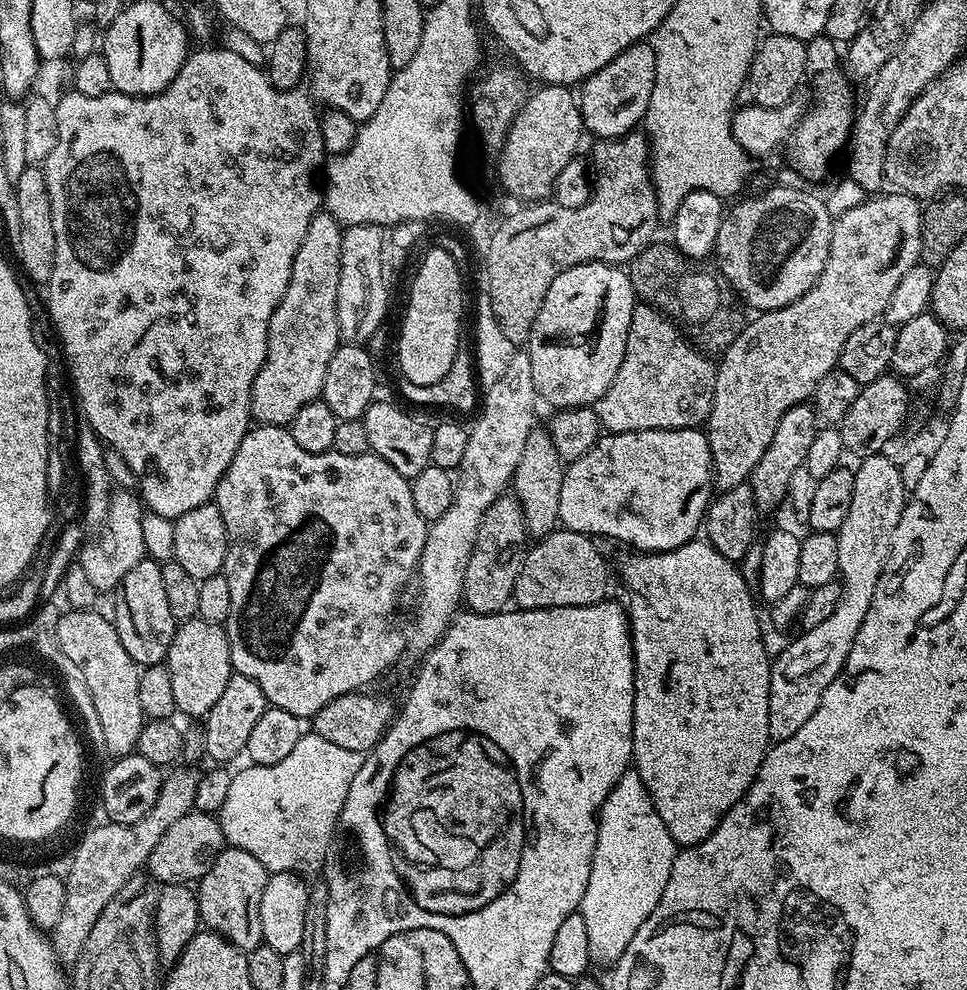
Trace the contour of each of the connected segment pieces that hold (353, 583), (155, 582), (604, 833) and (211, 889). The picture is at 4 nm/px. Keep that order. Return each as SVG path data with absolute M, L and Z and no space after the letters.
M261 424L249 427L248 432L242 438L242 442L238 446L238 450L234 454L234 458L230 458L230 466L226 466L226 474L222 474L222 478L216 487L214 502L218 506L218 510L222 510L222 522L226 522L226 534L228 535L228 549L226 550L226 562L222 575L226 578L226 582L230 582L230 614L226 621L226 631L228 633L228 645L230 646L230 658L232 659L233 669L239 675L250 678L254 682L258 682L258 686L262 686L262 694L266 694L269 705L282 710L290 710L290 714L301 718L311 718L321 710L322 706L326 706L334 698L339 695L345 695L348 692L354 692L363 689L371 680L376 680L400 655L404 652L404 632L400 629L400 620L396 617L396 607L400 604L400 595L404 592L404 587L408 583L413 583L414 577L417 575L420 559L422 558L422 550L424 543L428 537L430 527L429 521L422 518L422 514L418 514L418 510L414 506L414 494L409 477L398 474L398 470L394 470L394 466L390 466L390 462L386 462L382 457L369 454L366 456L351 456L350 454L338 454L337 452L307 452L302 450L302 446L298 446L298 442L294 442L291 431L287 427L279 424Z
M151 558L140 560L138 566L122 578L118 595L114 623L122 646L126 646L126 654L141 666L165 663L178 621L174 614L170 614L170 598L166 598L166 586L162 583L162 570L157 561Z
M629 770L614 786L614 790L610 790L606 802L602 802L599 817L590 882L586 882L586 894L578 910L582 914L582 922L586 922L592 964L612 966L622 958L626 946L630 946L630 938L638 934L638 926L642 926L642 922L650 918L654 906L658 906L658 898L662 898L666 882L670 882L670 870L674 870L678 845L670 830L666 830L666 822L662 822L642 778L634 770Z
M225 846L196 888L201 925L209 932L226 937L245 954L263 944L262 890L266 890L269 875L268 868L258 858L254 858L254 854L248 854L241 848Z

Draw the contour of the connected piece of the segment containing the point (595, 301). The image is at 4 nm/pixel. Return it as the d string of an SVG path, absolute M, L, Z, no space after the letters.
M595 260L589 264L570 266L570 270L562 270L562 274L550 282L550 290L546 290L546 298L542 298L538 318L534 318L526 341L530 374L534 378L537 397L542 398L543 403L545 400L548 404L556 404L552 406L557 409L587 408L599 404L606 390L610 390L610 382L614 382L618 366L622 366L626 334L630 330L630 318L637 303L636 291L632 289L630 278L623 267Z

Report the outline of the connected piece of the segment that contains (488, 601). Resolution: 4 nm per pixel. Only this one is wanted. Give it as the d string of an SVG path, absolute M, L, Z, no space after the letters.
M512 496L495 500L479 523L478 535L471 548L466 570L463 572L463 601L465 607L476 613L498 613L505 611L511 603L513 588L527 541L524 514Z

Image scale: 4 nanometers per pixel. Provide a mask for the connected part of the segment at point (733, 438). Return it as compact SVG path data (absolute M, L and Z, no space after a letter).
M888 190L885 196L882 195L873 195L854 209L835 217L830 254L818 282L814 282L802 298L790 302L790 306L759 313L755 317L757 320L750 321L748 325L745 323L738 338L734 338L734 342L730 342L728 349L719 357L714 402L706 425L717 489L733 488L751 477L754 466L758 466L758 458L766 454L766 446L770 446L770 438L774 438L774 430L778 430L778 422L782 422L782 414L805 403L813 395L819 380L826 378L839 365L846 338L850 338L858 326L881 319L902 274L906 274L910 266L921 263L921 201L895 190Z

